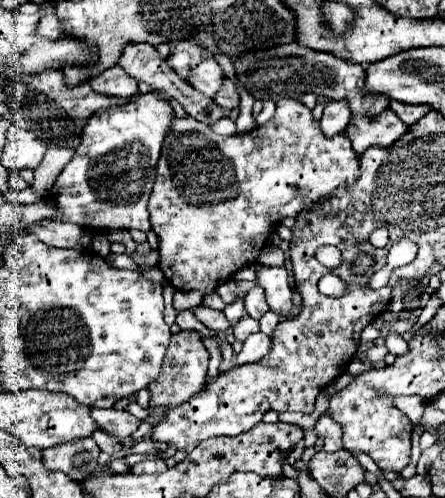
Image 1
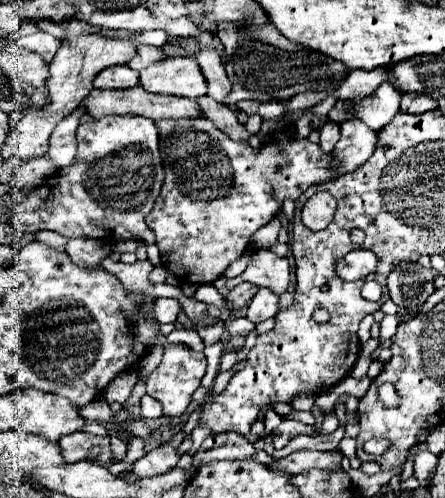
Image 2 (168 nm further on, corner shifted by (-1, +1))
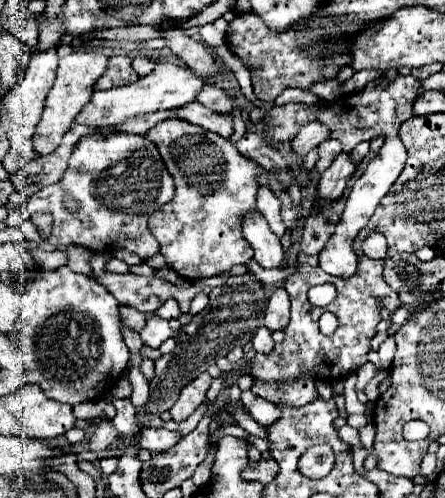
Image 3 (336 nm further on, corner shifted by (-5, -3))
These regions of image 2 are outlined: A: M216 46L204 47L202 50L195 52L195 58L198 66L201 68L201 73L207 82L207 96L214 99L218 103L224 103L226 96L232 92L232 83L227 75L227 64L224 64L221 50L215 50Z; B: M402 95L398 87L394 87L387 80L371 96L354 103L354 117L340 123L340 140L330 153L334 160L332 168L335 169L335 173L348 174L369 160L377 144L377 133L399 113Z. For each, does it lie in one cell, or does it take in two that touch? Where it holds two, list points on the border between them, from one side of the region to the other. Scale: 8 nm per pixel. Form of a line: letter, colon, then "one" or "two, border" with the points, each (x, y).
A: one
B: two, border (354, 117), (358, 117), (370, 129), (378, 132)

